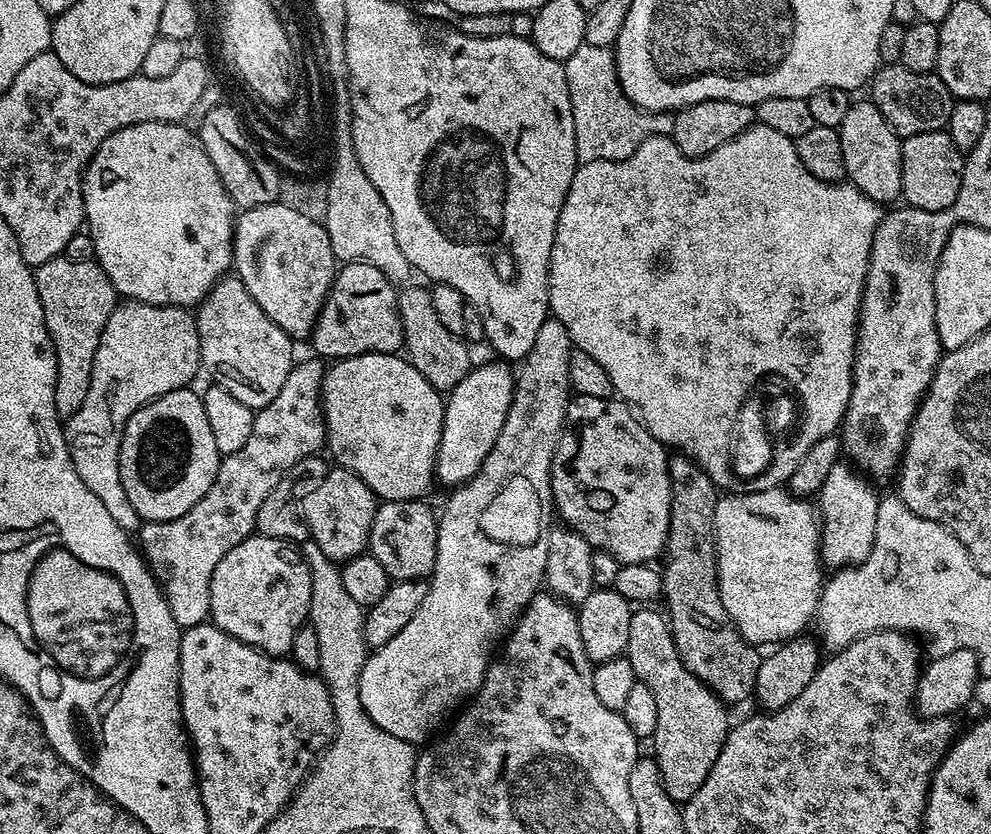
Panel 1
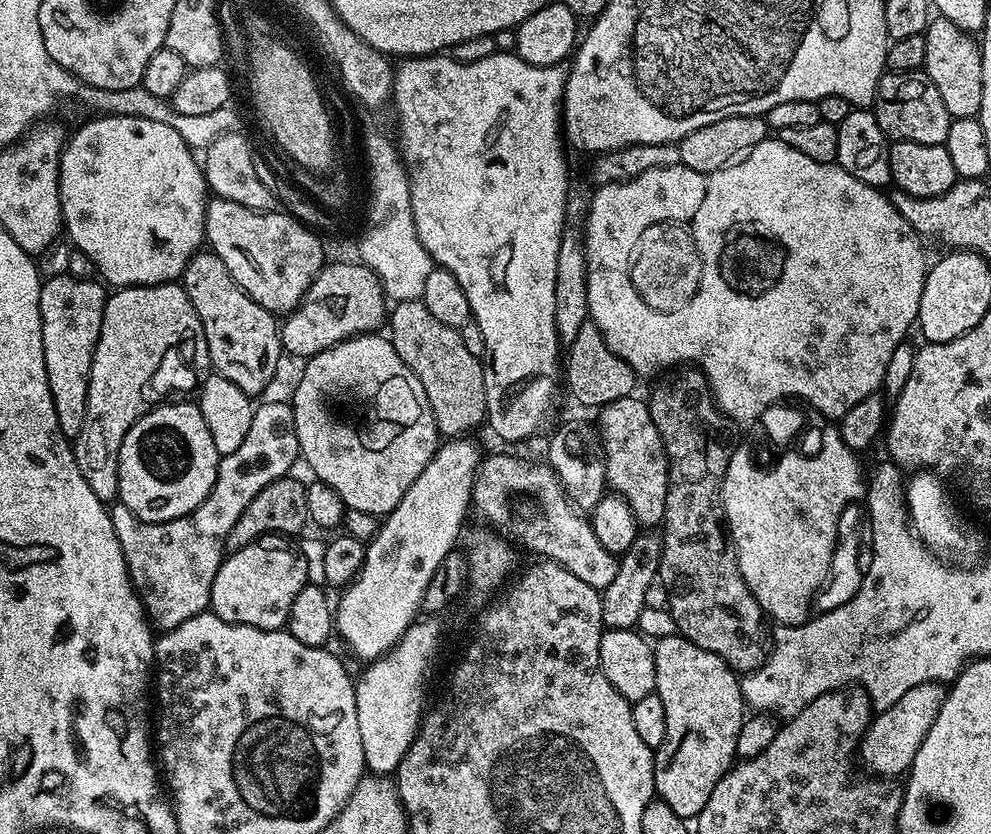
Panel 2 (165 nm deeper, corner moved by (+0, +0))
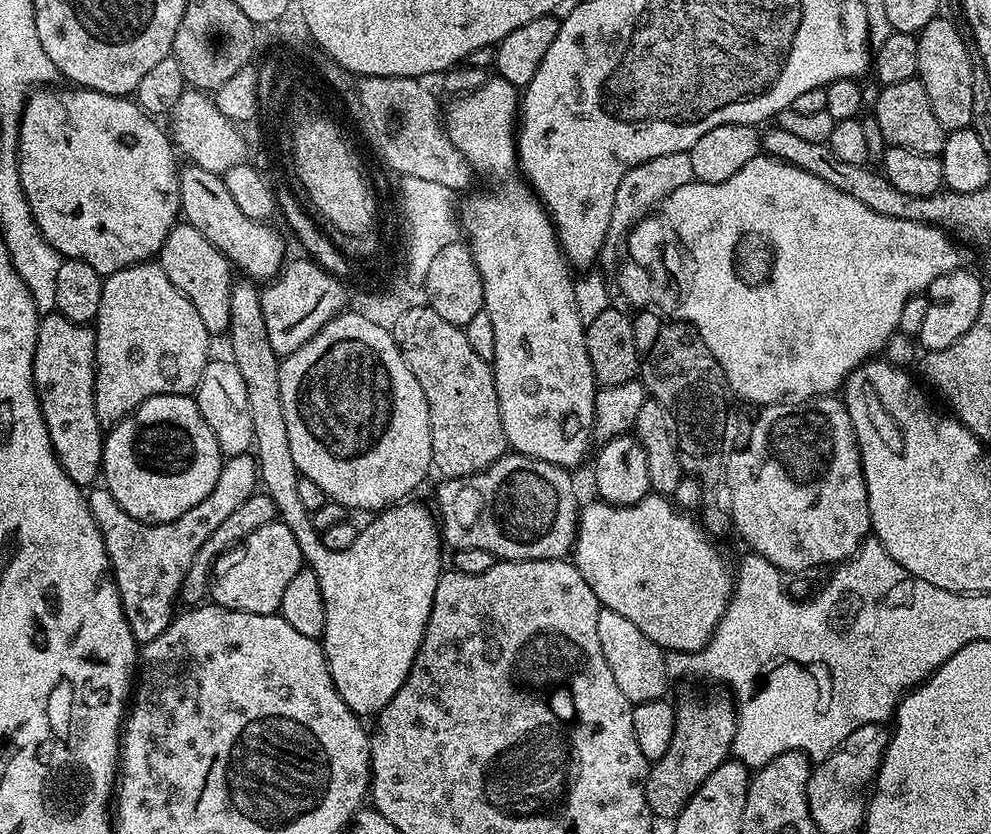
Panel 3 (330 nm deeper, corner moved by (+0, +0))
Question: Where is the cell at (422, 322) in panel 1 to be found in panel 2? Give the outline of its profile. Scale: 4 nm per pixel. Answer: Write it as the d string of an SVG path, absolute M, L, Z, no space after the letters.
M411 300L391 305L386 332L398 358L402 358L402 362L414 370L414 378L422 382L422 390L426 390L426 402L430 402L436 430L441 437L460 438L472 434L479 424L485 423L488 411L484 364L481 358L465 349L457 329L438 322L438 318L426 310L423 300Z

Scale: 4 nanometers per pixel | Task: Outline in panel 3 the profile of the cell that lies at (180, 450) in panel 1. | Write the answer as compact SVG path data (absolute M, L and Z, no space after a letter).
M188 394L152 396L120 423L111 425L104 438L103 483L122 510L142 524L165 524L182 518L214 490L221 467L218 438Z

